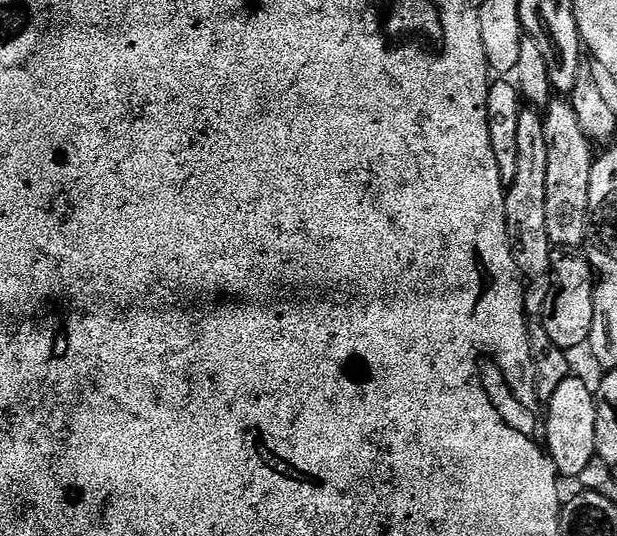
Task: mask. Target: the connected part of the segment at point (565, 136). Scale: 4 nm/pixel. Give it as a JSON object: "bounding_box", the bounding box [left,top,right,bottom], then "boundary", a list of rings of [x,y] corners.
{"bounding_box":[543,99,595,251],"boundary":[[[553,99],[543,109],[543,132],[547,139],[546,221],[549,244],[565,251],[584,246],[587,235],[587,190],[595,149],[579,128],[575,107],[568,99]]]}

